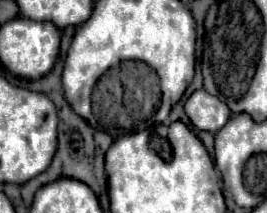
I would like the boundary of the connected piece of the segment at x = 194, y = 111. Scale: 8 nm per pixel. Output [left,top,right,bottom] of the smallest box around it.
[185,89,231,133]

